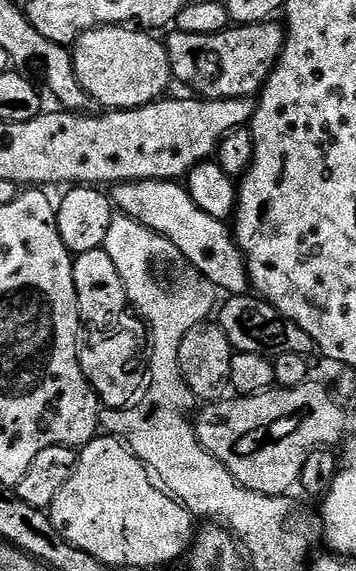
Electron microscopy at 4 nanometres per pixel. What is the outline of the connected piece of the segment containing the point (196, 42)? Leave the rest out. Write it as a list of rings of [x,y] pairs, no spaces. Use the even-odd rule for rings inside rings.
[[[276,22],[250,24],[247,26],[229,26],[214,34],[190,34],[172,30],[166,39],[168,61],[172,63],[172,74],[184,84],[196,84],[201,97],[209,100],[241,100],[243,96],[255,97],[268,80],[269,74],[276,68],[284,49],[285,29]]]

